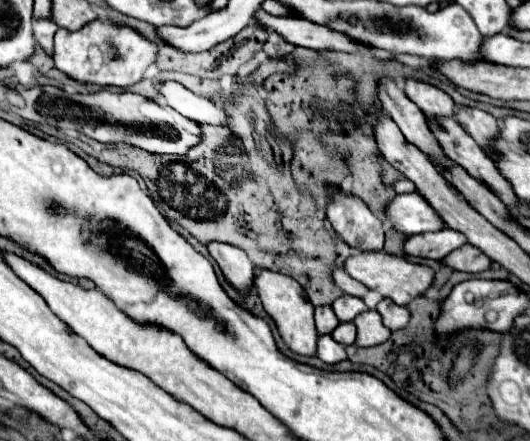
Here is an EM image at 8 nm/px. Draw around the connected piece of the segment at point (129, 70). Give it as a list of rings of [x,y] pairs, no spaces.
[[[96,19],[80,31],[58,29],[54,37],[54,63],[64,75],[74,81],[100,85],[100,87],[128,87],[144,77],[144,71],[156,61],[158,45],[144,39],[130,27],[108,25]]]

